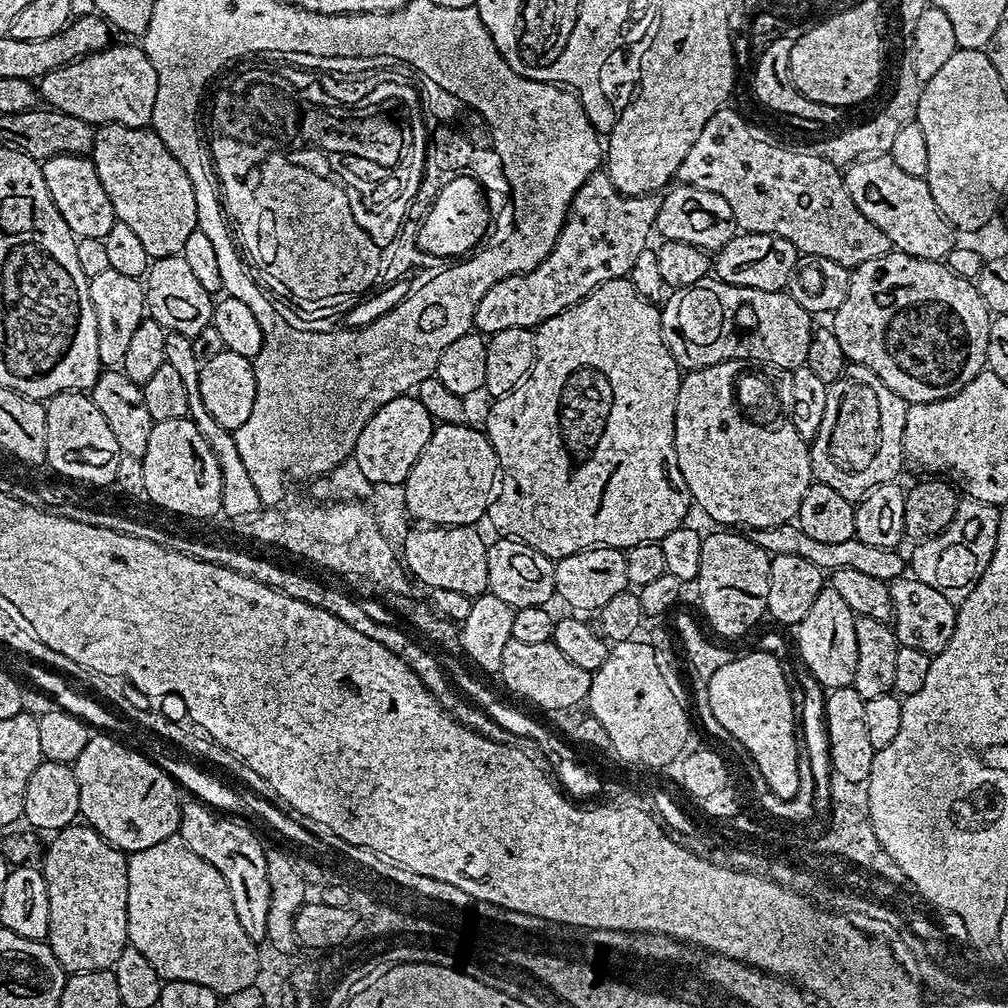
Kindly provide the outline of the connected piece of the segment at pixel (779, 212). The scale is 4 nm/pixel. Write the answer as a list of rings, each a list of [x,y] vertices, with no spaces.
[[[725,106],[710,118],[710,122],[706,122],[706,126],[702,130],[702,134],[698,134],[698,138],[694,142],[694,146],[690,146],[690,154],[686,154],[686,158],[682,158],[682,166],[678,166],[675,179],[680,184],[689,184],[698,190],[710,190],[710,194],[718,194],[722,198],[726,198],[726,202],[730,202],[730,210],[734,210],[734,218],[736,219],[737,229],[744,232],[761,232],[762,234],[774,234],[786,238],[790,242],[794,242],[796,251],[805,257],[811,258],[821,256],[822,258],[830,258],[830,262],[838,262],[843,268],[849,270],[858,267],[862,262],[870,262],[870,258],[878,258],[882,254],[886,254],[890,250],[889,240],[878,226],[874,226],[874,222],[870,222],[870,218],[866,218],[866,214],[862,214],[862,210],[858,210],[858,206],[854,206],[854,198],[850,198],[848,187],[844,185],[844,177],[841,169],[837,165],[831,164],[825,156],[812,152],[799,152],[796,148],[783,148],[780,144],[775,144],[772,140],[763,140],[738,113],[732,109],[732,106]]]

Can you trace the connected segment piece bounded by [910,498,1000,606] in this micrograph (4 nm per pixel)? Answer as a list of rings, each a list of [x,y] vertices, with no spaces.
[[[961,499],[950,526],[937,536],[927,537],[915,545],[912,560],[910,556],[911,575],[926,582],[926,586],[934,586],[938,594],[943,594],[950,598],[952,604],[959,606],[970,590],[978,586],[982,574],[986,574],[986,566],[990,566],[990,558],[998,542],[999,521],[1000,508],[997,505]]]

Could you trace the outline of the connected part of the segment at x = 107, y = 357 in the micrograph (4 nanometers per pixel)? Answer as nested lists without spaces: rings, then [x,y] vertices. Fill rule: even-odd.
[[[107,268],[88,281],[88,289],[90,302],[94,302],[94,318],[98,318],[98,358],[105,369],[119,369],[126,358],[126,350],[130,350],[134,330],[146,319],[145,285],[137,277]]]

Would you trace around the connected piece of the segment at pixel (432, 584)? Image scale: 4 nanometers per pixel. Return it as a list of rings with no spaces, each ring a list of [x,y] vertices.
[[[420,526],[417,529],[417,532],[412,532],[405,538],[402,559],[404,567],[419,583],[421,580],[425,584],[425,589],[454,590],[457,594],[473,598],[488,592],[488,544],[476,533],[475,527]]]

